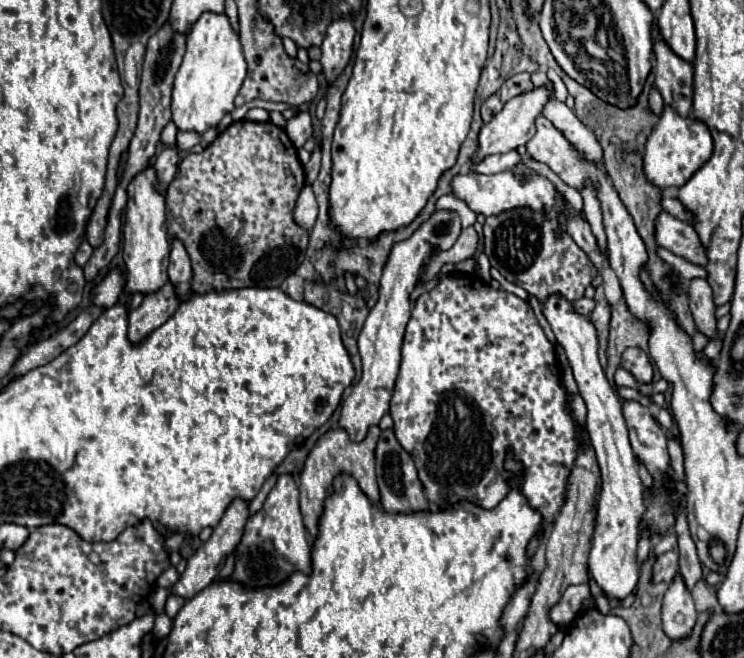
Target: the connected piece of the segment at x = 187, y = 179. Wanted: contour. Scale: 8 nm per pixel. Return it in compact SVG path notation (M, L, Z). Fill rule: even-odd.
M236 121L202 153L188 153L180 161L178 175L166 191L166 225L168 237L182 241L190 255L194 293L206 295L242 287L280 287L286 277L296 273L308 247L308 231L294 221L294 207L304 181L304 167L298 161L294 143L282 127L270 125L270 121Z

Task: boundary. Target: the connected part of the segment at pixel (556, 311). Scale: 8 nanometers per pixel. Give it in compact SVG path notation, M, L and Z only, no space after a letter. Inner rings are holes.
M556 295L542 305L542 313L548 319L558 343L566 351L568 363L574 371L574 379L580 389L580 397L586 401L588 407L586 429L590 433L592 447L596 451L596 459L602 473L602 491L596 511L588 569L606 597L624 599L638 583L636 545L638 545L638 521L644 515L644 499L642 499L644 485L636 473L636 459L628 441L628 429L622 417L620 397L606 381L606 375L598 363L596 353L598 337L590 319L574 313L570 303Z

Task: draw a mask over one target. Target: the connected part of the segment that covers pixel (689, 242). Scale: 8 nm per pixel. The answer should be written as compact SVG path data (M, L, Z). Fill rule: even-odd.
M662 211L656 219L656 243L664 249L670 249L676 255L682 255L694 265L706 265L704 249L698 241L696 231L692 225L672 217L670 213Z

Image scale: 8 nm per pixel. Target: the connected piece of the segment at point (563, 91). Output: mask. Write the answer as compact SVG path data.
M552 69L547 71L548 78L553 83L554 96L559 101L565 102L568 96L568 90L560 76Z

